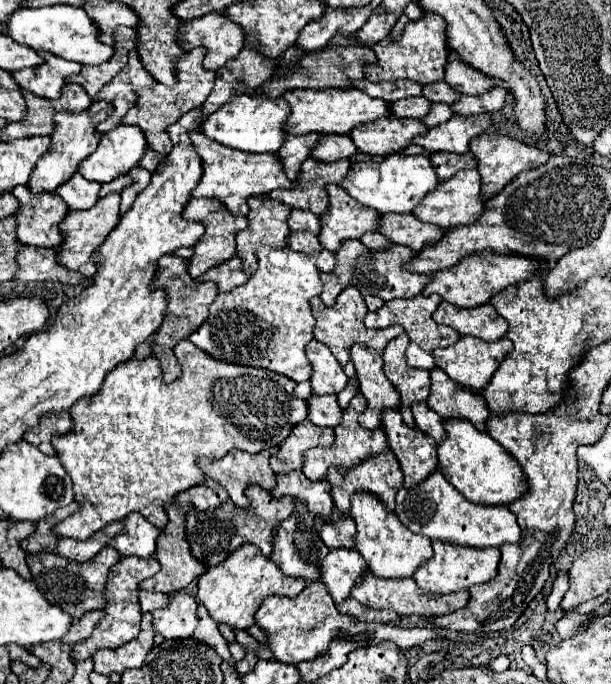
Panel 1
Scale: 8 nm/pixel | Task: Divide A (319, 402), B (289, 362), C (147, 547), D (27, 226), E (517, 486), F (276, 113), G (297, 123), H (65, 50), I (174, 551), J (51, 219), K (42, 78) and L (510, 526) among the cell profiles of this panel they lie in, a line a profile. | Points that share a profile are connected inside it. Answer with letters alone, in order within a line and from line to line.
A
B
C
D J
E
F
G
H
I
K
L

